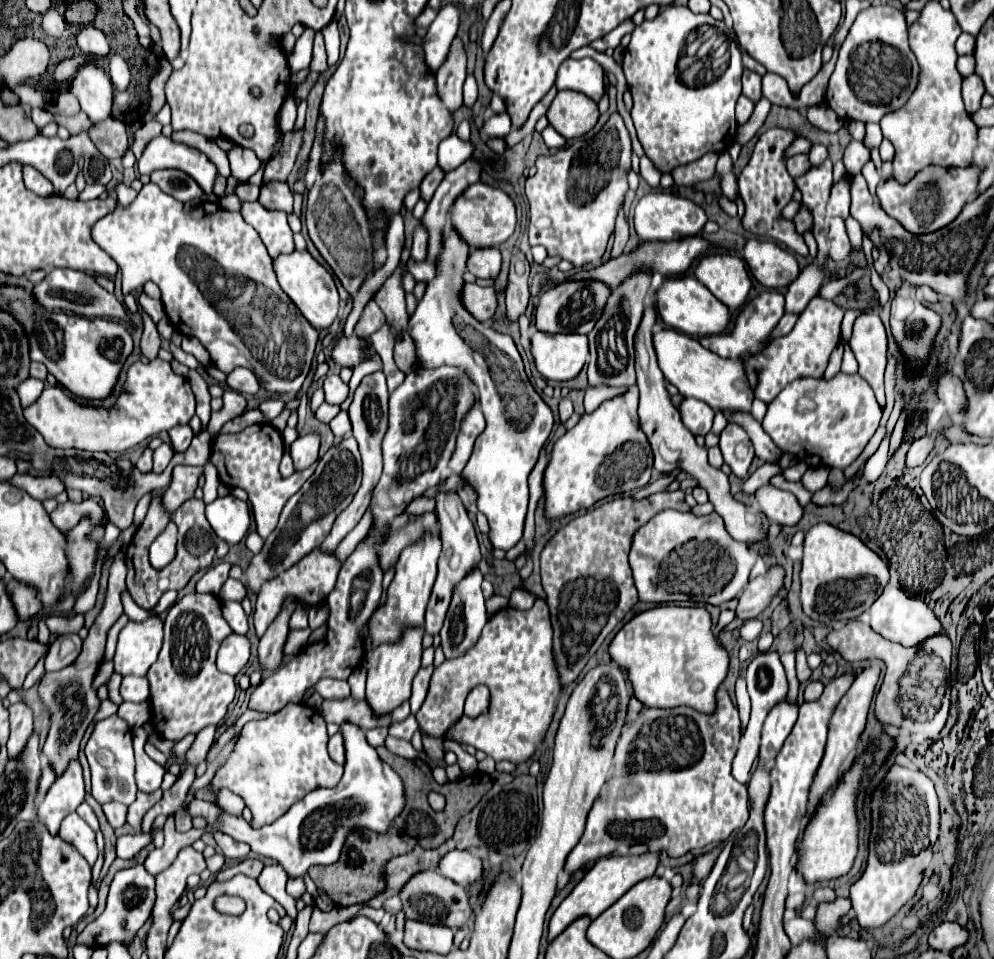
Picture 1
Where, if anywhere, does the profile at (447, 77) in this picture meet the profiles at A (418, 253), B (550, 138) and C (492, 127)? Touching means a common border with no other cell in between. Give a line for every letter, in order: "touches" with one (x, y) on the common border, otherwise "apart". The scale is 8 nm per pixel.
A: apart
B: apart
C: apart

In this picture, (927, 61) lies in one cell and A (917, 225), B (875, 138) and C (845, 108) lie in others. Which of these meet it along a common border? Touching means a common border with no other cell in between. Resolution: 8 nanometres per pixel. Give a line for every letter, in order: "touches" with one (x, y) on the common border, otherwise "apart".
A: touches (928, 166)
B: touches (881, 130)
C: touches (918, 76)

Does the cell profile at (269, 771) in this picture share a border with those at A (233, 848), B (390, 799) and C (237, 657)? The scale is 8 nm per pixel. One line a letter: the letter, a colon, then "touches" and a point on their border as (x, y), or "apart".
A: apart
B: touches (297, 802)
C: apart

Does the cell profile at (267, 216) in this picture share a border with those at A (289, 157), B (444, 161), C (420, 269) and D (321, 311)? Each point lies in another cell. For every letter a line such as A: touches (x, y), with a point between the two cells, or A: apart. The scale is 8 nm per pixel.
A: apart
B: apart
C: apart
D: touches (283, 254)

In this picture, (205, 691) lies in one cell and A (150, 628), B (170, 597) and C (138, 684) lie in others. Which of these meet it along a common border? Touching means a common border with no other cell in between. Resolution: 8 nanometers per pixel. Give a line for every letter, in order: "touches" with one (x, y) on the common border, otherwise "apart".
A: touches (160, 648)
B: touches (172, 604)
C: touches (149, 687)

